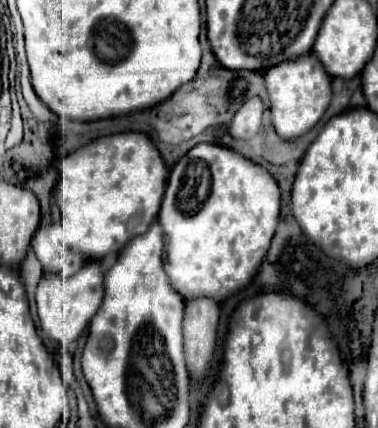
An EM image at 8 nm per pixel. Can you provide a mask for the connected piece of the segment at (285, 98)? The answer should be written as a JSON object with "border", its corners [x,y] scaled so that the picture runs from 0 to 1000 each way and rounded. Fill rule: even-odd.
{"border":[[[823,121],[796,136],[770,136],[765,145],[743,145],[743,154],[717,154],[701,164],[696,182],[712,215],[722,294],[743,322],[786,322],[817,308],[876,238],[876,178]]]}

